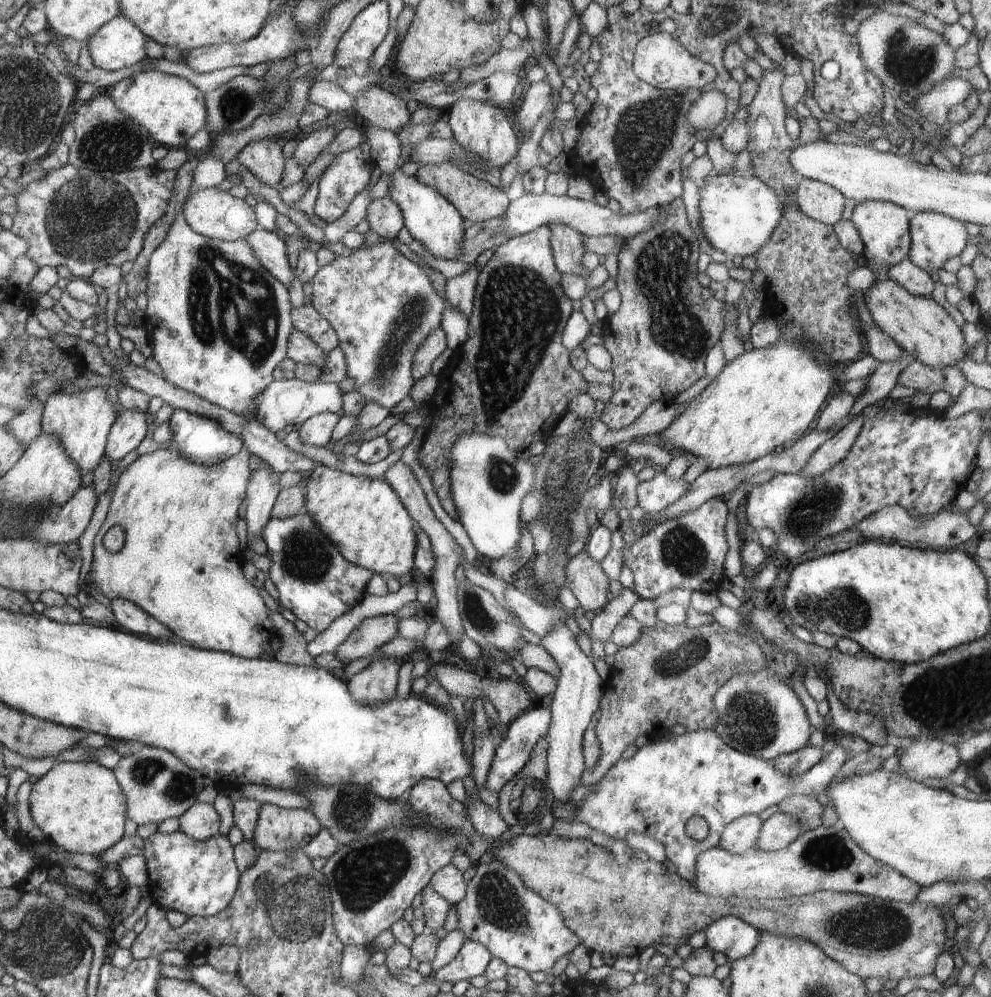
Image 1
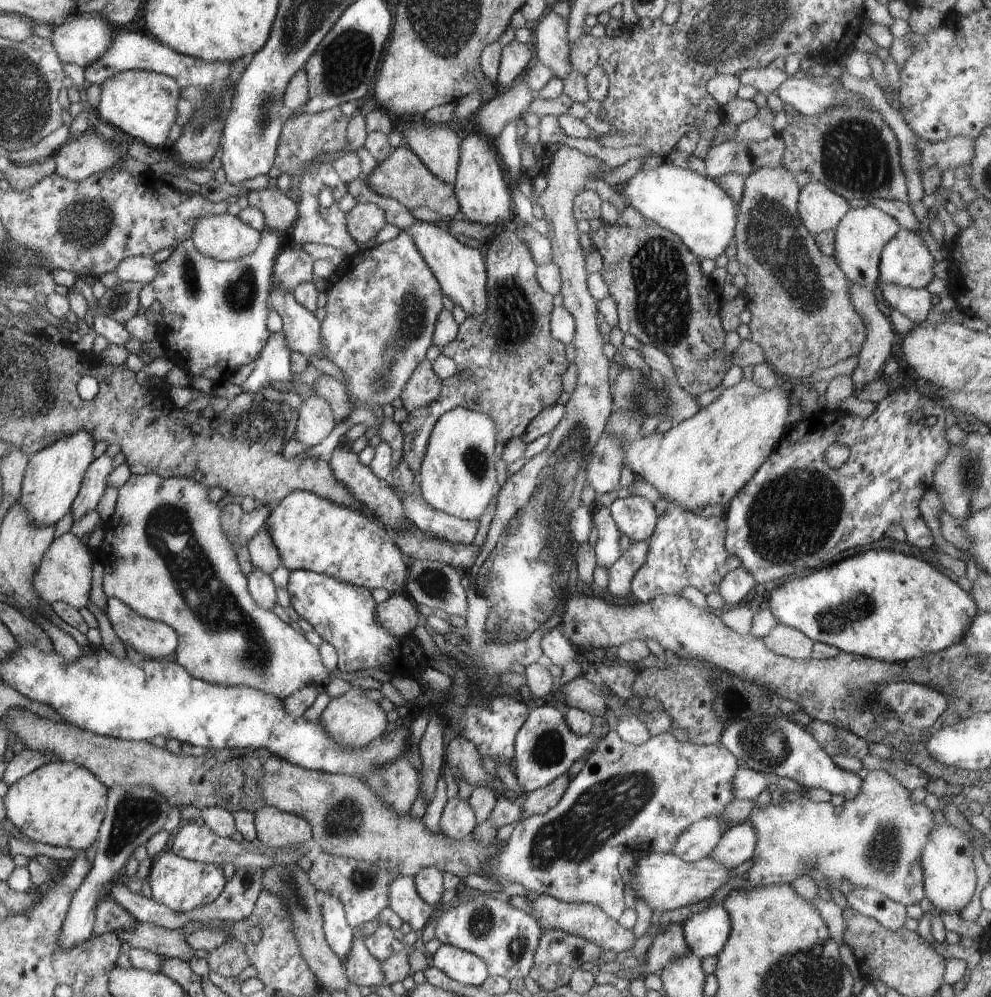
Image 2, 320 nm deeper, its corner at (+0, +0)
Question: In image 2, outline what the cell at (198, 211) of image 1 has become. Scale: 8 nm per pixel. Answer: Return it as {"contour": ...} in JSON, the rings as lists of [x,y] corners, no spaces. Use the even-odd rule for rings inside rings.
{"contour":[[[224,213],[200,218],[192,239],[205,257],[234,262],[257,250],[261,243],[261,232],[238,216]]]}

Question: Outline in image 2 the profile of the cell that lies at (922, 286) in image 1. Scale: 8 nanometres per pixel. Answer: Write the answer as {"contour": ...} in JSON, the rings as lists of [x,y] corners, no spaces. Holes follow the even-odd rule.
{"contour":[[[882,283],[882,296],[886,305],[899,310],[915,323],[922,323],[932,310],[932,297],[926,289],[901,287],[896,284]]]}

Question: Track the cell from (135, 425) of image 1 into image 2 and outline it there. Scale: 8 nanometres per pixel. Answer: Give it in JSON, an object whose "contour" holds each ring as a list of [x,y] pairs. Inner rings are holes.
{"contour":[[[105,453],[92,462],[92,466],[85,472],[85,478],[82,479],[81,490],[73,502],[71,511],[73,524],[96,509],[107,488],[108,477],[115,472],[113,458]]]}

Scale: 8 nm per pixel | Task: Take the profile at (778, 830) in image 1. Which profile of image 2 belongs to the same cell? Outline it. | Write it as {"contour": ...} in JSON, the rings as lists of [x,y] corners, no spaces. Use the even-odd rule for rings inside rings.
{"contour":[[[735,823],[724,830],[708,858],[719,862],[730,871],[753,858],[757,842],[758,835],[750,823]]]}

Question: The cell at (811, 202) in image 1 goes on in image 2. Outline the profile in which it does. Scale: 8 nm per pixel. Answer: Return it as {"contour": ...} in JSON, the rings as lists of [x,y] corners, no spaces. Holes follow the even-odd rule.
{"contour":[[[811,180],[800,189],[797,209],[799,217],[808,229],[808,232],[817,235],[818,233],[835,230],[842,217],[851,207],[845,198],[832,192],[832,189],[824,186],[821,182]]]}

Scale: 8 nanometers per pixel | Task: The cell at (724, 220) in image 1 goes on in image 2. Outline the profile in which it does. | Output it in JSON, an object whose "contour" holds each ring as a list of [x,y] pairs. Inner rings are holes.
{"contour":[[[665,161],[653,169],[639,170],[630,179],[616,186],[617,193],[622,197],[622,200],[625,199],[624,202],[627,205],[643,215],[647,222],[659,224],[663,229],[679,236],[686,248],[700,260],[714,261],[726,250],[735,235],[736,203],[712,179],[699,175],[689,168],[683,169]]]}

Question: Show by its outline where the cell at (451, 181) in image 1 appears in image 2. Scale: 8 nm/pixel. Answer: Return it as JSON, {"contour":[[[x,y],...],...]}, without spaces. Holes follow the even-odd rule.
{"contour":[[[404,141],[383,161],[380,161],[368,176],[365,176],[365,181],[374,192],[385,197],[392,197],[411,211],[426,207],[437,212],[441,217],[456,220],[463,218],[453,184],[449,185],[434,176],[434,173],[429,171],[429,167],[422,162],[421,157]]]}

